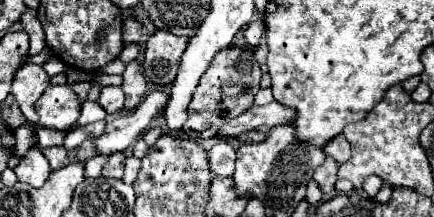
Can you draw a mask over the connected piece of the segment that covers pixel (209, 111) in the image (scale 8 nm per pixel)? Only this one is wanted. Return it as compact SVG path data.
M227 47L221 53L217 53L207 67L207 71L201 75L201 81L193 93L193 99L189 103L189 119L183 127L183 131L191 139L209 139L217 133L217 129L249 107L253 107L255 93L261 89L259 87L261 79L261 69L259 63L255 61L251 51L239 49L239 47Z

